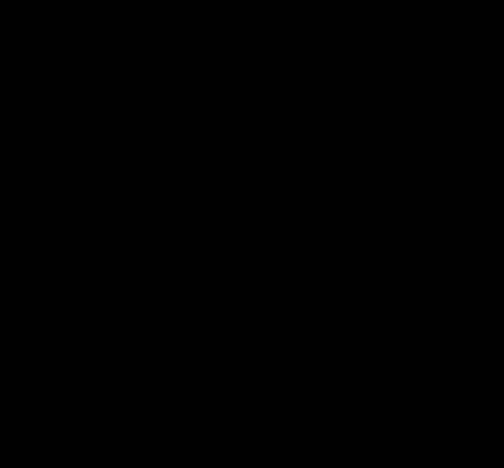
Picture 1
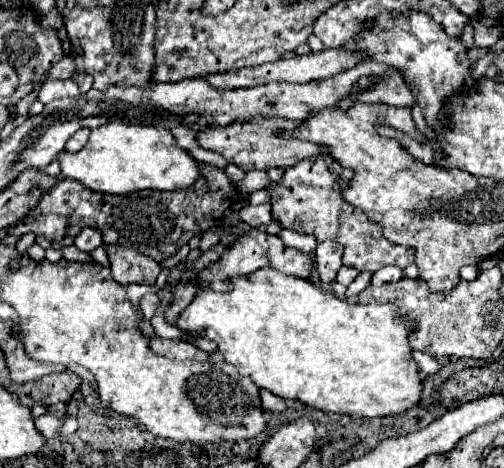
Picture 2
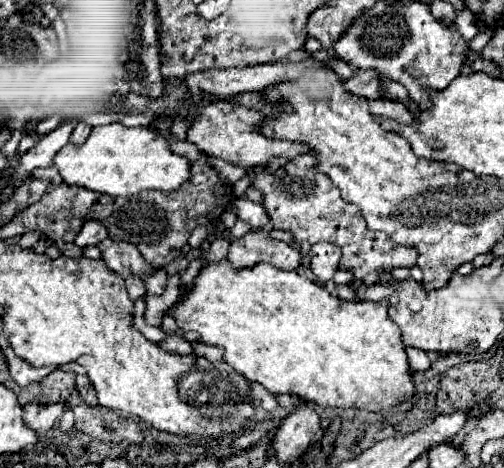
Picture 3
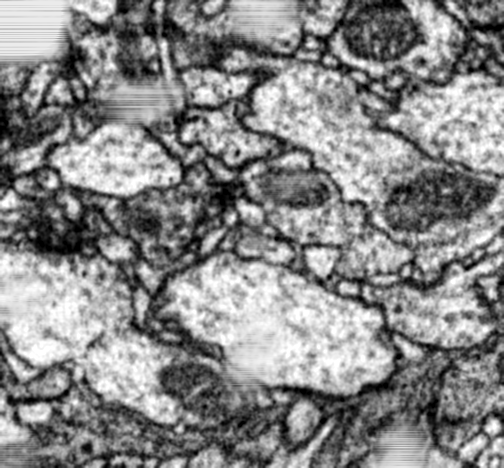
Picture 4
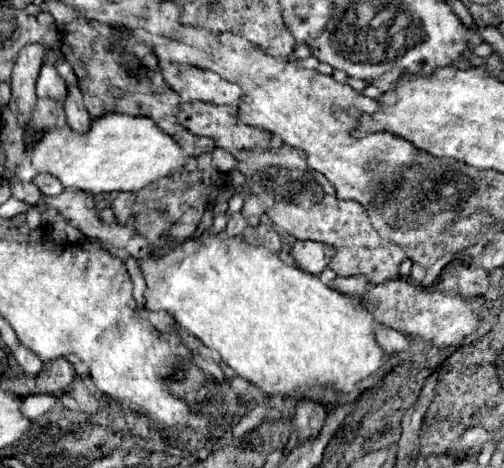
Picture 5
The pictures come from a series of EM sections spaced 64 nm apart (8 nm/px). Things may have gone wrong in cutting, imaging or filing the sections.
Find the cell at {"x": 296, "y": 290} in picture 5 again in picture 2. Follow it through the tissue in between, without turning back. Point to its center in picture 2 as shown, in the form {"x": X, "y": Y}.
{"x": 286, "y": 334}

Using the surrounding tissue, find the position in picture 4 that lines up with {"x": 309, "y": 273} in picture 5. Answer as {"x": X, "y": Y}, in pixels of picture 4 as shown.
{"x": 314, "y": 278}

